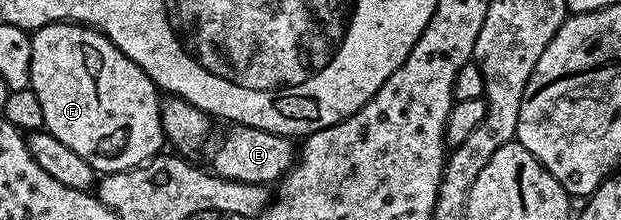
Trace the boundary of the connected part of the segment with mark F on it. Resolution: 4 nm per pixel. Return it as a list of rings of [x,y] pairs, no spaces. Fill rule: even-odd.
[[[57,21],[33,30],[30,88],[44,111],[44,129],[64,147],[72,147],[80,159],[87,161],[95,174],[105,175],[131,169],[150,161],[163,152],[162,104],[160,90],[143,69],[124,51],[120,51],[104,34],[89,25]]]

